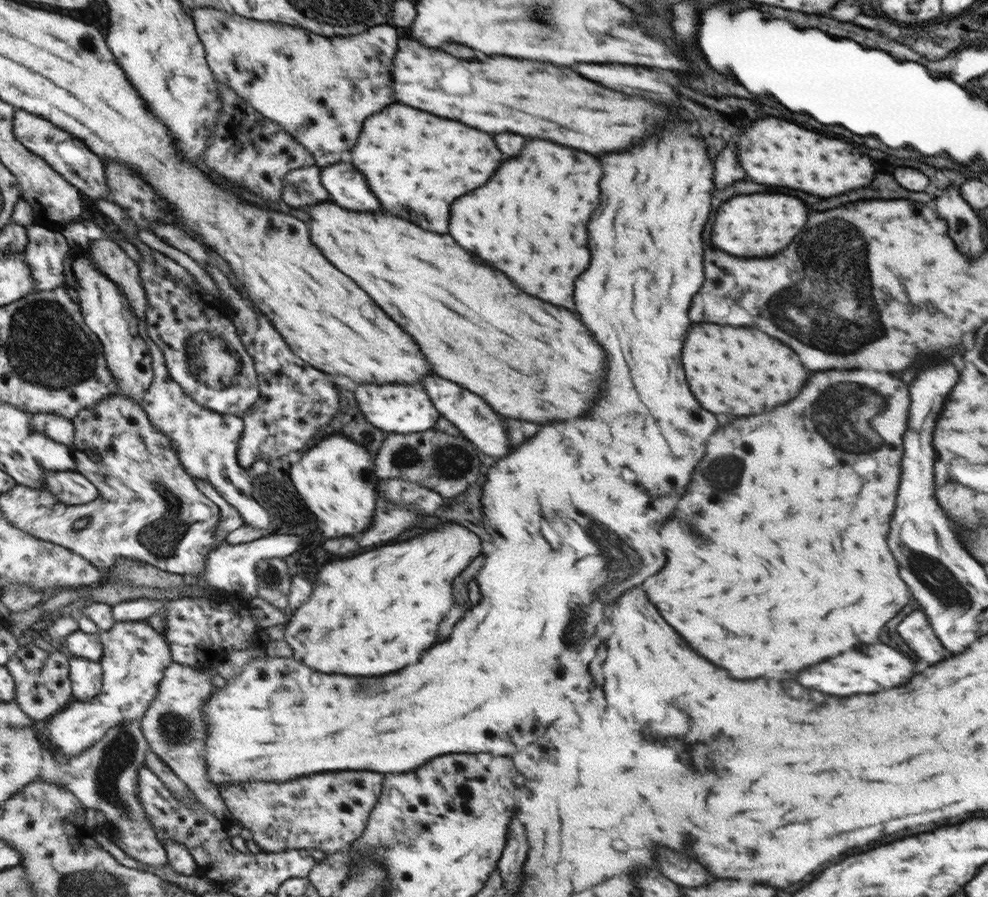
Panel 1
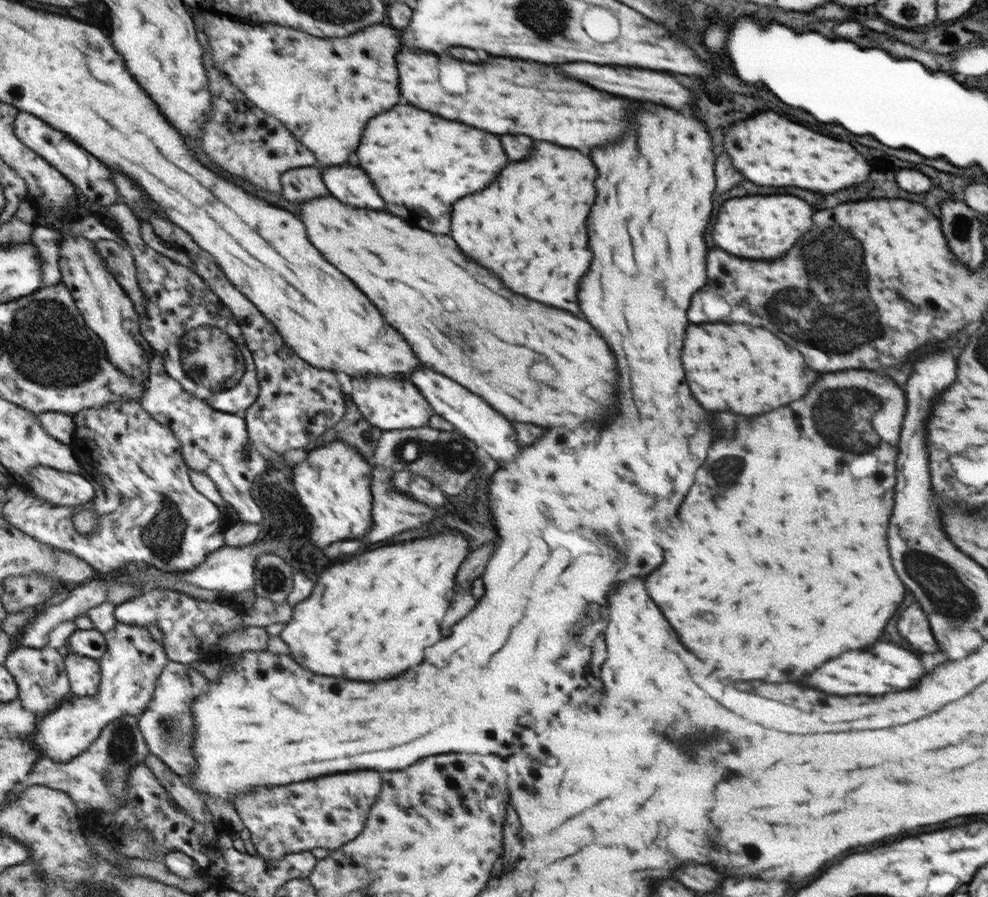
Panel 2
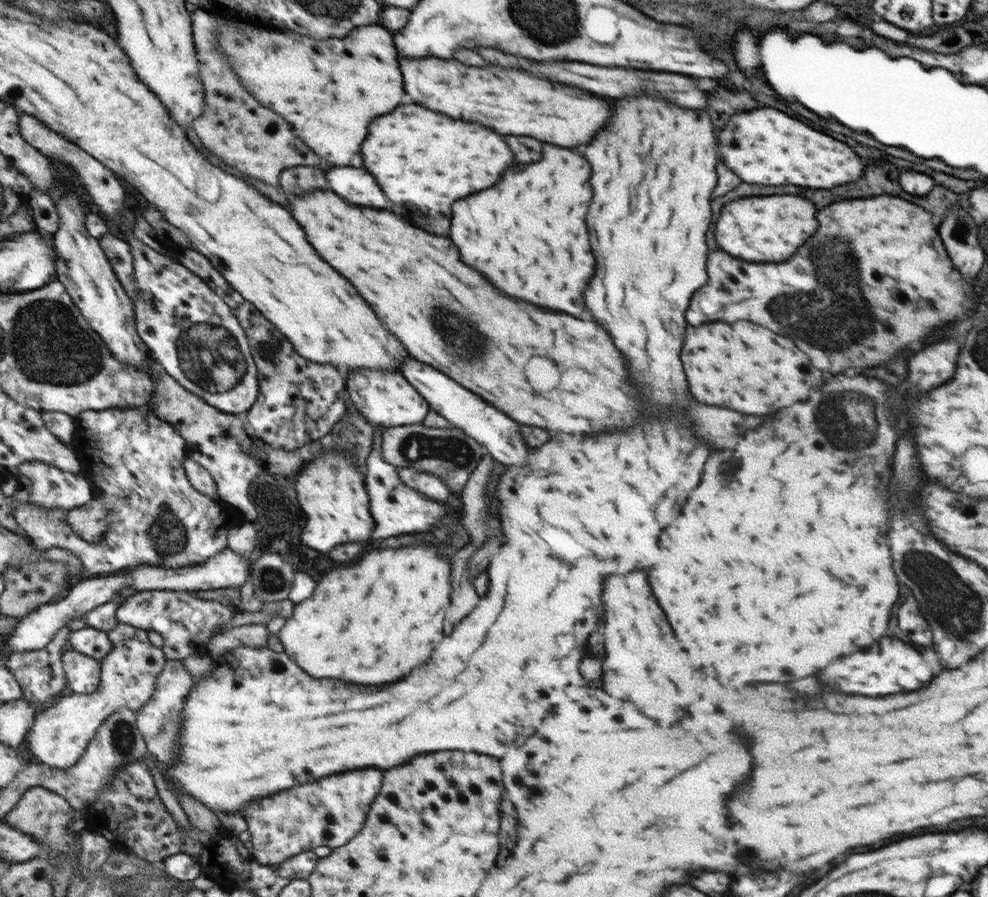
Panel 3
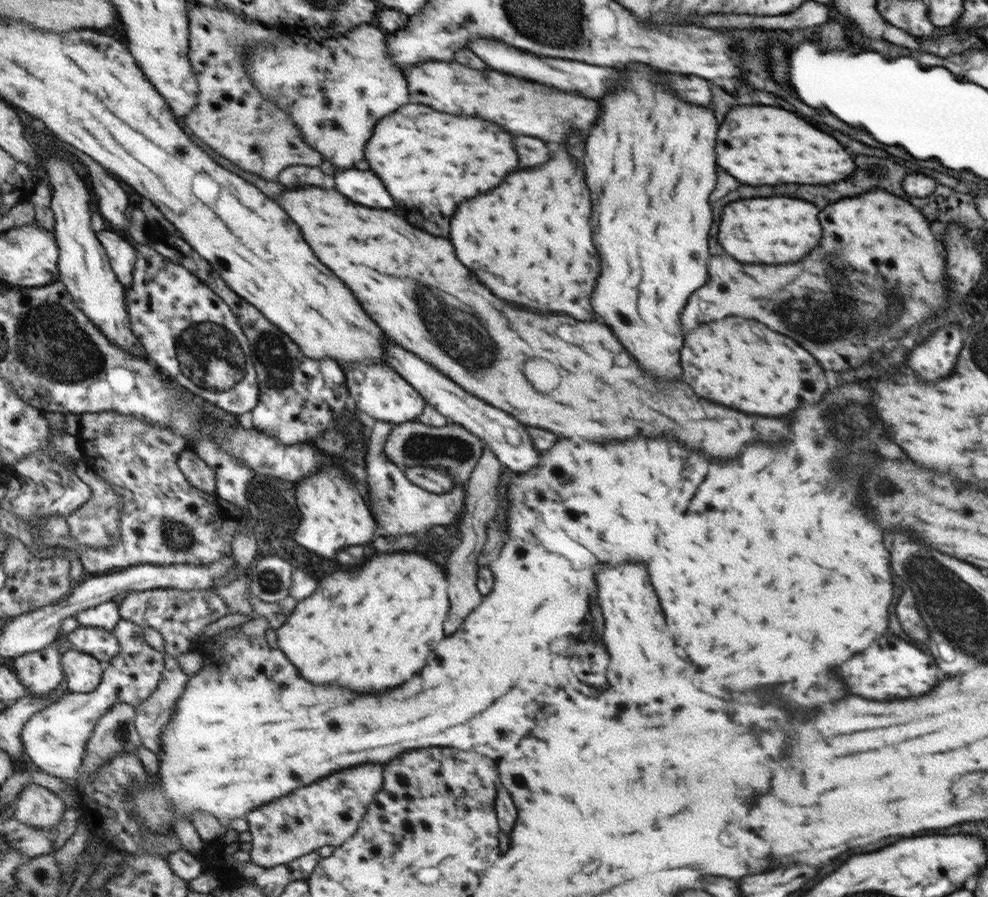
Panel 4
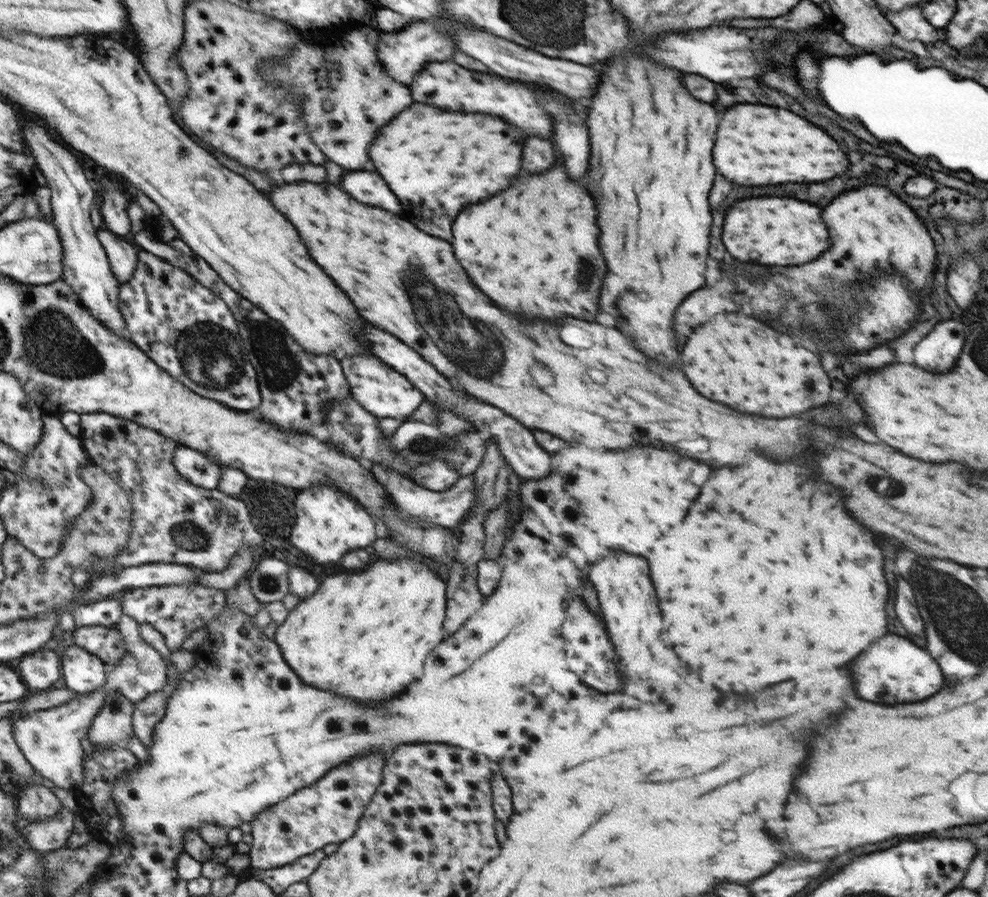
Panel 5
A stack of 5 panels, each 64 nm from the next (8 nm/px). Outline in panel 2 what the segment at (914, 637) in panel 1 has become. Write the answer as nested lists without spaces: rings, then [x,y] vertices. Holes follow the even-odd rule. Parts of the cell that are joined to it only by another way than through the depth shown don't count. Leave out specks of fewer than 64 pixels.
[[[910,604],[898,620],[900,634],[920,652],[938,652],[938,644],[930,632],[926,614],[920,610],[918,604]]]

